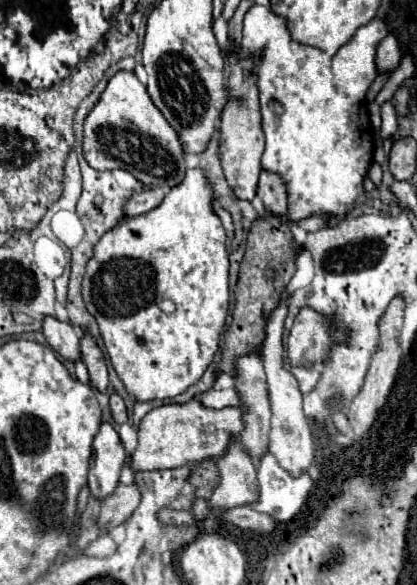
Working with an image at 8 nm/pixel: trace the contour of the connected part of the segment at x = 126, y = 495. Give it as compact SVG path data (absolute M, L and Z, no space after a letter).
M119 484L117 490L101 502L101 510L97 516L97 526L101 530L113 530L131 518L135 508L139 506L139 490L137 484Z

